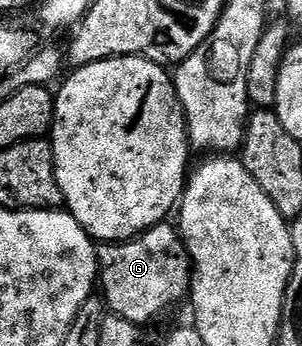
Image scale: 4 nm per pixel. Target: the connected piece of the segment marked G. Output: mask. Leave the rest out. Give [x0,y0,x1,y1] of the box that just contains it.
[97,225,191,324]

